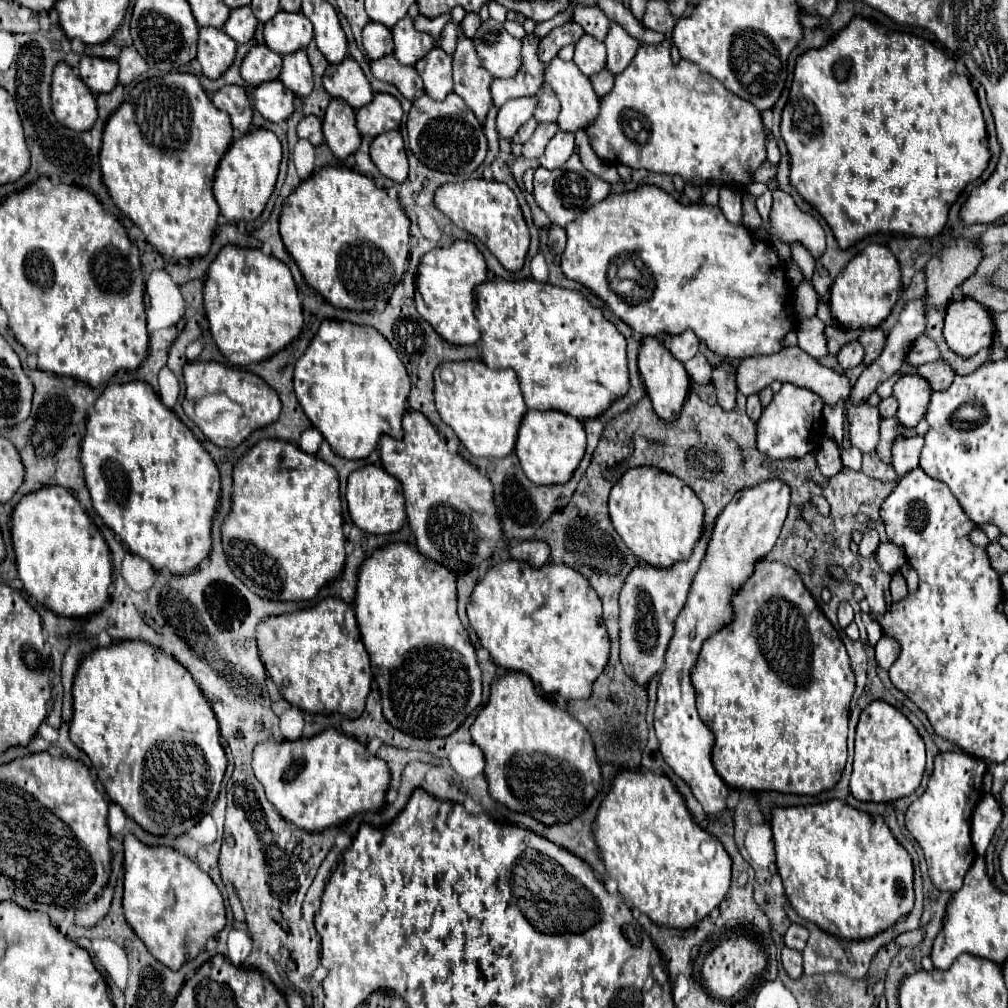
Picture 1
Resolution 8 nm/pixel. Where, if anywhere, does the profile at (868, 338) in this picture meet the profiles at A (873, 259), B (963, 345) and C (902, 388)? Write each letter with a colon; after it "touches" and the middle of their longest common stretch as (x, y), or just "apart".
A: touches (871, 327)
B: apart
C: apart

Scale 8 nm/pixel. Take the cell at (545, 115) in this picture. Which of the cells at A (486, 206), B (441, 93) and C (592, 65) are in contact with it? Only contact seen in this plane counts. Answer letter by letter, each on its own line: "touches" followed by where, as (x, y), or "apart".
A: apart
B: apart
C: apart

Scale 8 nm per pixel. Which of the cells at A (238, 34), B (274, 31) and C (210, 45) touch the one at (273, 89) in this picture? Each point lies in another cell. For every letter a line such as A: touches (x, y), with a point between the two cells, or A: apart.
A: apart
B: apart
C: apart

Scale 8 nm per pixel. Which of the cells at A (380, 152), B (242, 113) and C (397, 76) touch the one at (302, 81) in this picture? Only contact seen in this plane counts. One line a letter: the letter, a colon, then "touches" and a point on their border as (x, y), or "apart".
A: apart
B: apart
C: apart

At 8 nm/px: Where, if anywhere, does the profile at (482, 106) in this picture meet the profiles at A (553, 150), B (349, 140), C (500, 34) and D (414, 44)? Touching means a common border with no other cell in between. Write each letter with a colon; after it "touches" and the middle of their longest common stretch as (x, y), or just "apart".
A: apart
B: apart
C: touches (481, 61)
D: apart

